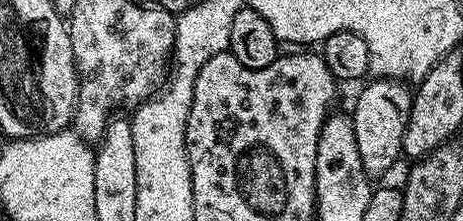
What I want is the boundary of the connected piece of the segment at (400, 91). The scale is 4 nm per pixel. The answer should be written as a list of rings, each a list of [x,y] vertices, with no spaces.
[[[375,78],[370,82],[372,84],[362,85],[364,88],[355,100],[355,109],[350,109],[349,115],[353,122],[353,130],[357,133],[357,150],[361,153],[361,166],[365,166],[368,176],[378,178],[385,175],[403,156],[405,126],[409,122],[413,92],[401,80]]]

